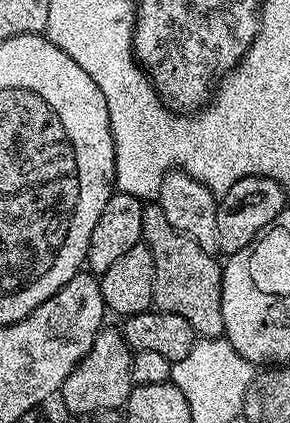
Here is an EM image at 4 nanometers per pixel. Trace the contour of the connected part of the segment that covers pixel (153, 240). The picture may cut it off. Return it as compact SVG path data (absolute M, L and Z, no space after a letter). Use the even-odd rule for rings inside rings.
M148 201L142 209L142 241L150 249L150 257L154 257L154 297L153 304L166 313L178 313L178 317L186 317L197 336L205 339L219 339L223 336L222 325L222 267L216 264L216 255L202 249L190 237L178 233L170 221L166 221L166 213L162 213L159 202Z

